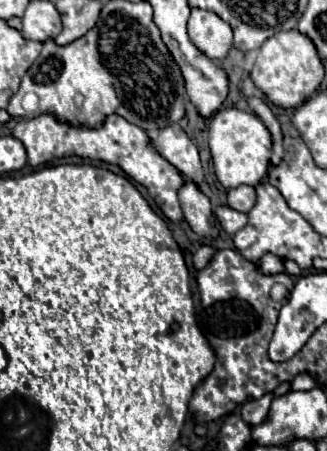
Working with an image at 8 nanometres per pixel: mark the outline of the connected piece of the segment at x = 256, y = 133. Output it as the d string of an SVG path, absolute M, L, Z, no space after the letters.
M237 108L219 110L211 118L209 148L211 148L217 180L227 190L237 188L241 184L257 186L267 176L269 158L271 158L271 134L265 128L265 124L259 120L259 116L255 116L255 114L249 114L249 112L237 110Z

